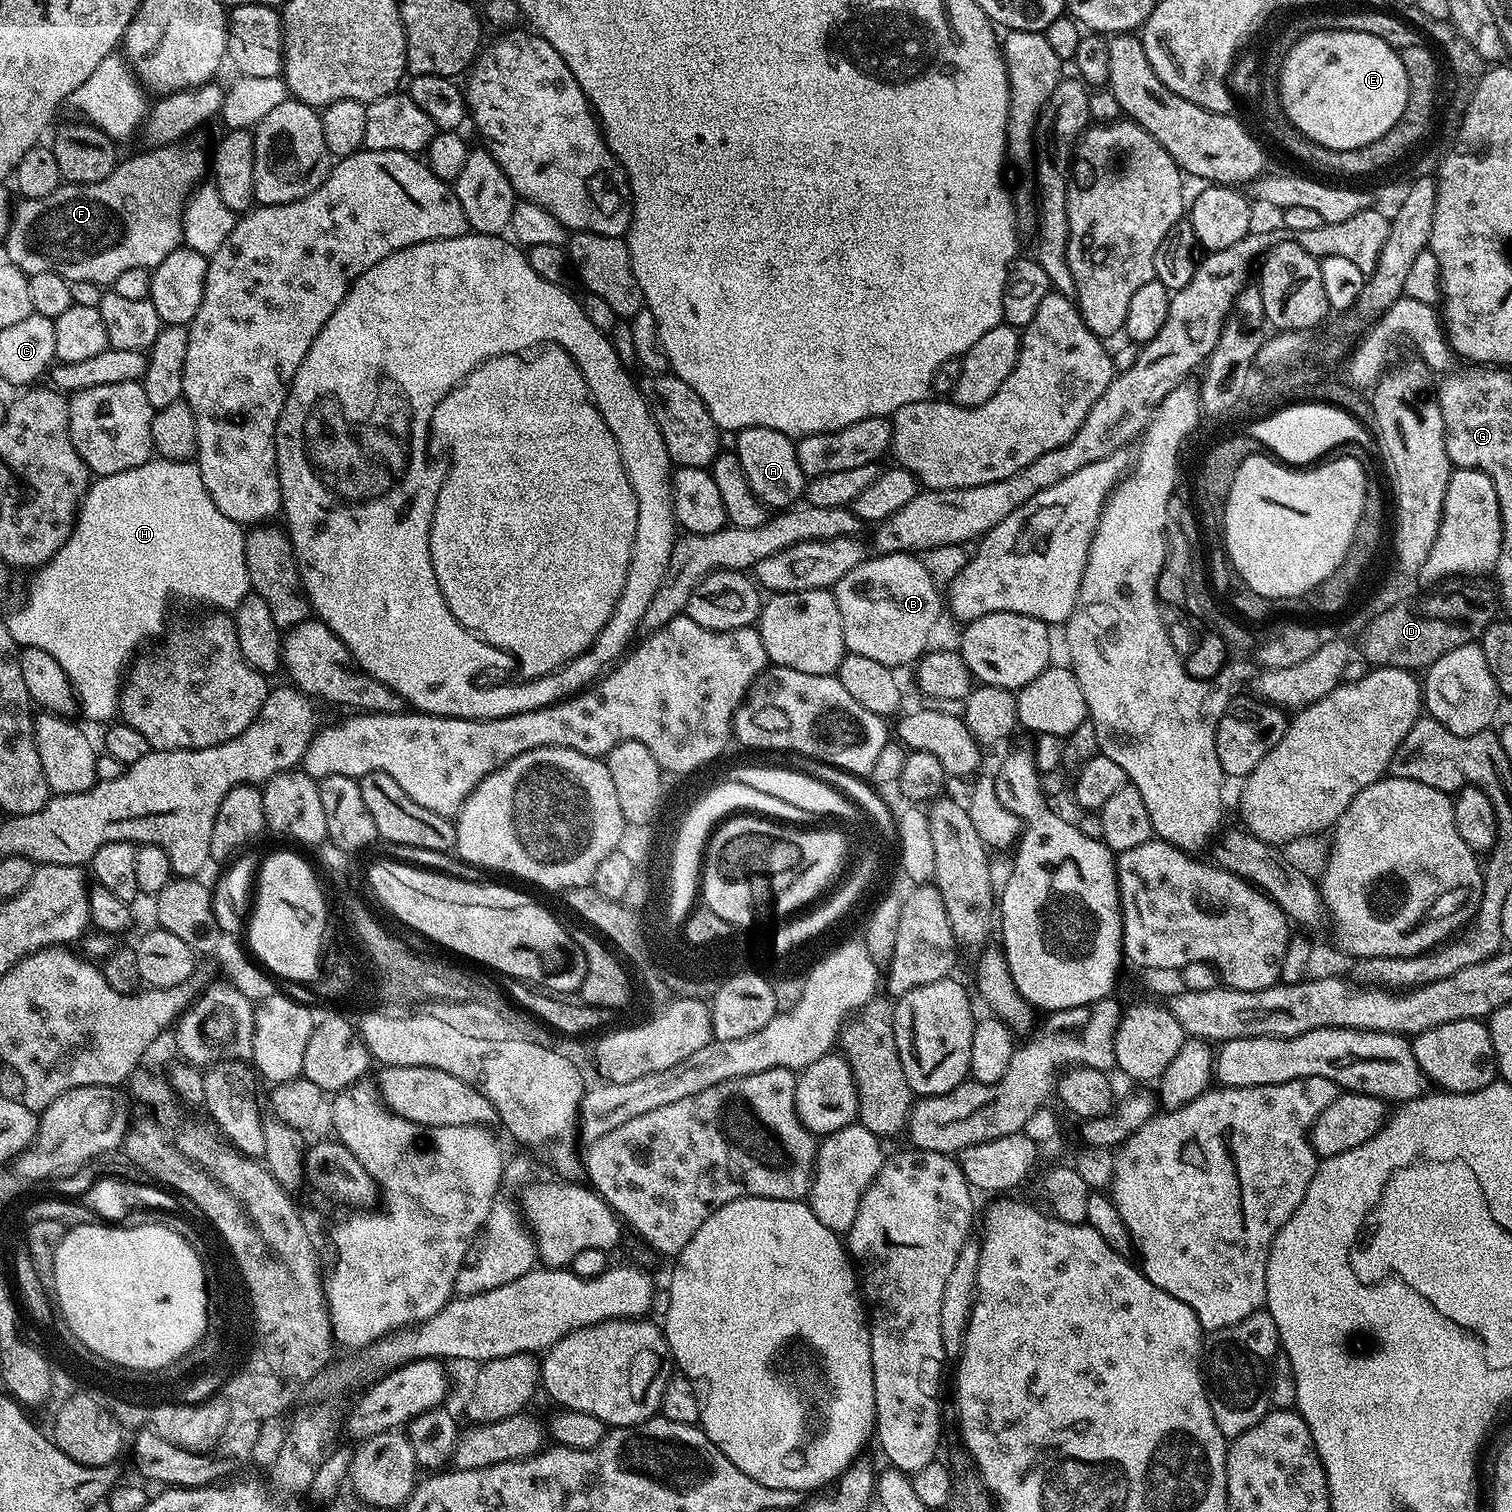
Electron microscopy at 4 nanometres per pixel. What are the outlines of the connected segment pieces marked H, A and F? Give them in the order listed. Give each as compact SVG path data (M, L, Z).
M153 458L142 466L134 466L118 474L93 479L88 485L87 494L80 501L80 510L76 513L76 522L72 525L72 533L68 535L67 542L43 566L31 573L32 581L28 584L28 597L25 598L24 605L14 609L6 617L10 634L21 649L38 647L39 650L44 650L54 658L55 662L58 662L65 671L66 678L72 684L79 711L84 711L86 719L111 721L117 715L120 706L120 690L130 667L130 661L143 649L140 647L143 646L144 640L152 640L155 636L165 635L164 619L168 616L168 603L171 600L189 600L192 604L205 604L205 609L208 610L235 610L242 602L242 598L250 595L252 583L250 574L246 570L245 535L245 529L241 525L226 518L222 510L218 510L214 502L208 499L208 491L202 482L200 467L192 460Z
M754 426L735 433L734 440L734 451L746 474L746 482L765 508L787 510L803 497L806 477L802 466L798 466L798 454L793 437L773 428Z
M173 142L143 150L129 160L121 159L102 182L64 182L46 198L21 199L15 205L8 235L2 240L8 251L7 263L18 266L29 276L53 272L62 274L62 278L69 282L85 280L101 286L111 285L112 280L125 270L157 268L166 254L181 247L184 239L184 205L193 189L205 179L206 156L204 158L198 149L187 148L186 145L184 142Z

